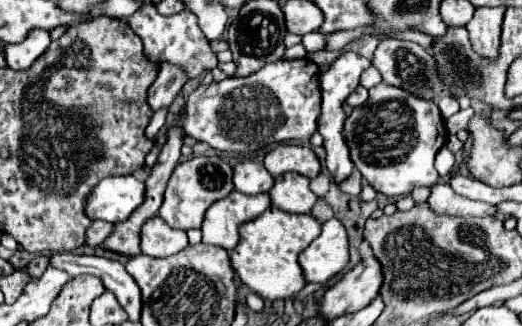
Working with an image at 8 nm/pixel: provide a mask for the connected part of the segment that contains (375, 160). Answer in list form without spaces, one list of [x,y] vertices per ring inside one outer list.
[[[381,82],[369,90],[369,100],[363,106],[353,108],[343,130],[355,168],[379,194],[401,198],[417,186],[437,182],[439,174],[433,162],[449,136],[437,104]]]

